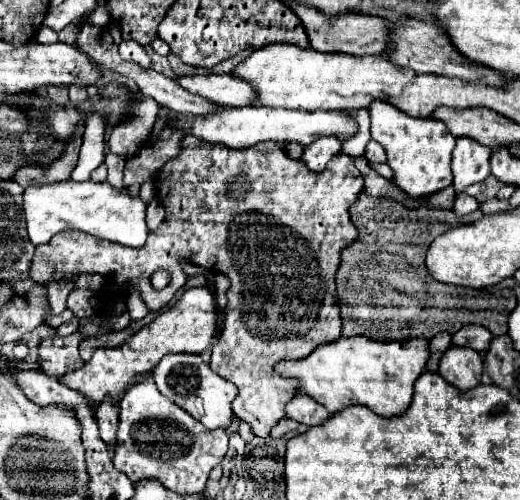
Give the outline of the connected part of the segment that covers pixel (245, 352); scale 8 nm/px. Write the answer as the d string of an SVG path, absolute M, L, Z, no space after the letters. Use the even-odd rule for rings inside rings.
M193 137L193 143L187 143L187 141L185 141L185 143L183 143L183 149L181 149L181 155L179 155L177 159L171 159L169 163L165 163L163 169L159 171L159 177L157 177L157 197L159 197L161 205L165 207L165 219L163 219L163 223L157 227L157 231L153 231L153 237L147 237L147 241L145 241L145 245L143 245L141 249L121 247L121 245L117 245L117 243L109 243L109 241L105 241L105 239L93 237L93 271L89 271L89 273L99 273L99 275L103 275L105 279L109 279L109 281L113 281L115 285L121 287L121 289L117 291L115 297L113 297L113 295L109 295L109 297L103 295L103 299L101 299L103 303L99 305L99 315L103 315L103 311L105 311L105 319L107 319L107 321L103 323L101 333L109 333L109 331L111 331L111 321L109 321L109 317L117 317L117 315L123 315L123 313L127 311L127 293L137 291L137 293L141 295L141 299L143 299L143 303L147 305L149 311L159 311L159 309L163 309L163 307L173 299L173 295L175 295L175 293L185 285L185 281L187 281L187 275L185 275L183 267L173 267L173 265L177 265L177 263L181 263L181 261L189 261L189 263L199 265L199 267L203 267L203 269L209 269L209 271L213 271L213 273L215 273L215 271L217 271L217 273L223 273L223 275L231 281L231 285L229 285L229 289L227 289L227 299L229 299L229 303L227 303L227 311L225 311L223 331L221 331L221 335L219 335L219 343L213 347L209 365L211 365L211 369L213 369L219 377L223 377L223 379L227 379L227 381L233 381L233 385L239 389L239 395L237 395L237 399L233 401L233 411L235 411L235 415L237 415L241 421L249 423L249 425L253 427L253 433L255 433L257 437L269 437L271 429L273 429L281 419L285 419L285 405L295 397L297 387L299 387L299 383L297 383L295 379L289 379L289 377L285 377L285 375L275 373L275 365L277 365L279 361L305 359L305 357L309 357L309 353L315 351L315 347L325 345L325 343L335 343L335 341L341 337L341 311L339 311L339 297L337 297L337 289L335 289L335 273L337 273L337 267L339 267L339 263L341 263L341 251L357 241L357 227L353 225L353 221L351 221L351 217L349 217L349 207L351 207L351 203L357 201L359 193L363 191L363 177L361 177L361 173L357 171L357 167L353 165L353 159L347 157L347 155L335 155L335 157L327 163L325 171L321 171L321 175L313 175L309 169L305 169L305 165L303 165L301 161L289 159L289 157L285 155L285 151L283 151L277 143L273 143L273 141L261 141L261 143L257 143L257 145L249 147L249 149L229 149L229 147L221 147L221 145L203 147L203 145L209 145L209 143L199 143L199 141L195 141L195 137ZM157 269L167 269L167 271L171 273L171 283L169 283L169 287L163 289L163 291L155 291L155 289L151 287L151 281L149 281L151 273L157 271Z

